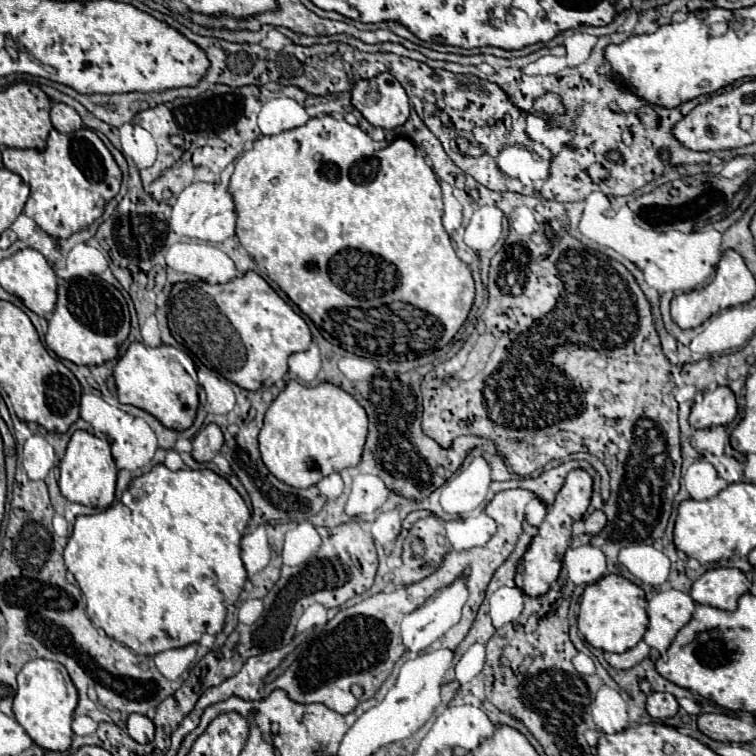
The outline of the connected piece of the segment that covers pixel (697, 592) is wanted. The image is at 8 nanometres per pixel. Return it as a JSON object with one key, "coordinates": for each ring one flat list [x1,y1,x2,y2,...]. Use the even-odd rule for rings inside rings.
{"coordinates":[[737,568,707,570,691,586,691,598,719,610,735,610,737,600,749,592,751,582]]}

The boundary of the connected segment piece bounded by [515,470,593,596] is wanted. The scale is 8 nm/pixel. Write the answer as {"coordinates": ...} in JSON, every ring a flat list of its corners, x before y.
{"coordinates":[[573,470,569,472,563,488,559,490,553,506,549,508,545,520,541,522,537,534,533,536,529,550,519,562,517,574,515,574,515,586,527,594,527,596,543,596,551,584,557,580,561,572,561,560,565,550,571,546,571,526,573,522,581,520,583,514,587,512,589,500,591,500,591,490,593,490,593,480,585,470]]}

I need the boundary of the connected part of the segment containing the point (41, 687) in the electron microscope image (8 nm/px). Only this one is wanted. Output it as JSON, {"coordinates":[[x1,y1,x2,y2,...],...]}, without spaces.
{"coordinates":[[35,658,21,668,17,680,19,680,19,690,13,702,13,714,17,722,41,748,65,752,71,746,71,738,73,738,71,722,73,722,73,712,79,702,77,688,73,680,69,678,67,668,53,660]]}

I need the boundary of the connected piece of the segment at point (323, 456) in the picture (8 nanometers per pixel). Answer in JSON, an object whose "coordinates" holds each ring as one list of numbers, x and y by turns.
{"coordinates":[[291,380,265,414,259,450,273,476,295,488,309,488,333,472,359,464,365,436,367,414,351,394,327,382,307,388]]}

